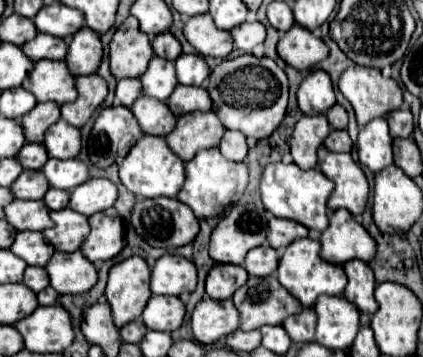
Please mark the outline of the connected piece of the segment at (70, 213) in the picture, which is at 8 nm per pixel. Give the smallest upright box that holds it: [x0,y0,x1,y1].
[43,208,89,252]

